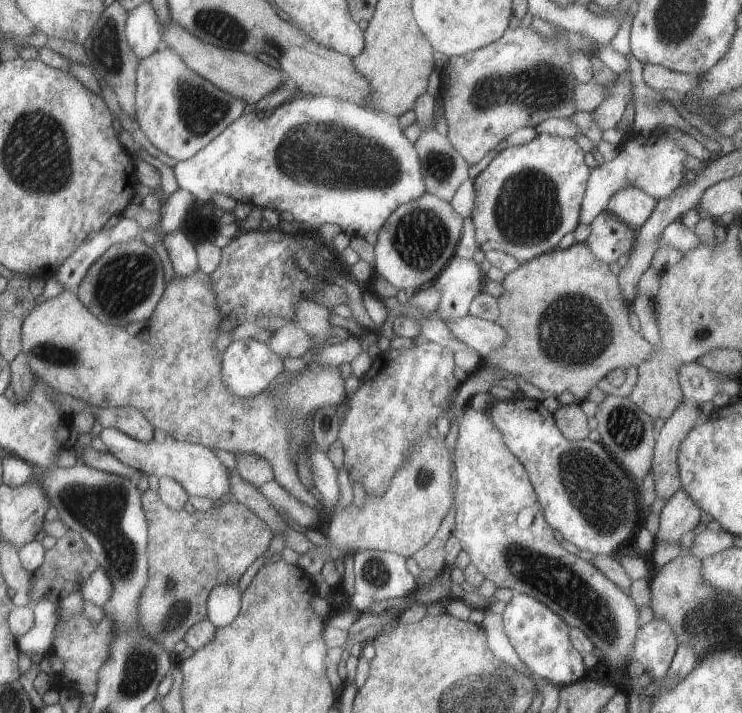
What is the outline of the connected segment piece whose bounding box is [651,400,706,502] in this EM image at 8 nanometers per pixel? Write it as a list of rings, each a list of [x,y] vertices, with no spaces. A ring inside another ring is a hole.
[[[684,400],[681,406],[666,420],[666,424],[660,434],[656,435],[655,450],[653,451],[653,464],[651,472],[654,475],[656,484],[656,497],[663,501],[671,500],[674,494],[681,488],[679,478],[679,469],[677,464],[677,455],[680,444],[686,439],[688,432],[695,426],[696,423],[703,422],[704,414],[699,411],[698,404],[689,400]]]

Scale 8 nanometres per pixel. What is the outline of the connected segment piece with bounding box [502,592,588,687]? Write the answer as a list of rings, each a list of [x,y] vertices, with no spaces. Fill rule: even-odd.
[[[515,593],[507,603],[503,626],[508,639],[525,666],[538,677],[558,686],[570,685],[584,680],[588,674],[583,656],[571,644],[571,627],[548,606],[525,593]]]

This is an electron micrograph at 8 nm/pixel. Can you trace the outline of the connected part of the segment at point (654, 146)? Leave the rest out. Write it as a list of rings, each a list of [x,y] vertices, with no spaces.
[[[662,131],[652,133],[647,138],[633,132],[629,139],[619,146],[619,150],[620,154],[612,162],[604,162],[591,170],[579,213],[580,224],[592,225],[598,214],[607,211],[610,198],[625,187],[643,189],[648,195],[658,200],[669,196],[685,182],[683,176],[686,168],[683,163],[688,155],[671,142]]]

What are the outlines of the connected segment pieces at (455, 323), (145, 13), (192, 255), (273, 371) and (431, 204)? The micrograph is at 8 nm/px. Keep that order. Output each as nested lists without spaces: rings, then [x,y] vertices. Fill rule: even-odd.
[[[468,314],[464,317],[450,319],[447,322],[450,333],[466,347],[472,348],[480,356],[481,360],[487,357],[491,351],[499,348],[507,340],[507,333],[494,321],[486,321]]]
[[[143,3],[127,13],[126,36],[139,59],[154,54],[163,45],[162,29],[151,3]]]
[[[179,228],[164,235],[163,242],[170,254],[176,276],[188,277],[199,268],[194,244]]]
[[[252,338],[232,341],[222,353],[222,359],[223,382],[237,397],[251,398],[259,394],[270,386],[278,374],[285,371],[283,360],[270,349],[269,344]]]
[[[427,192],[414,201],[402,204],[378,232],[374,273],[399,290],[419,290],[431,284],[455,256],[462,236],[462,224],[463,219],[451,202]]]

